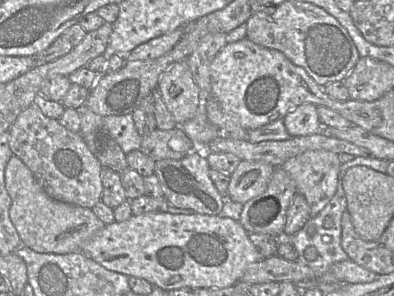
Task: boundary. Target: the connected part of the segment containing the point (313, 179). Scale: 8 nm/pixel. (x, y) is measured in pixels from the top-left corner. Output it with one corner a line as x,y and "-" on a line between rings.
310,150
288,159
280,167
293,179
297,193
305,197
310,216
316,216
336,192
340,165
338,154
326,150

